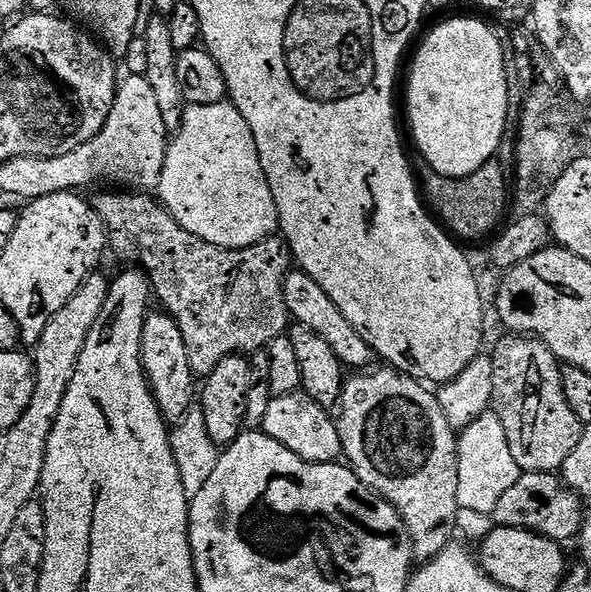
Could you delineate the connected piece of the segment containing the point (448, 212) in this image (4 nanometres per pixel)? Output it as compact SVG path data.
M496 159L488 160L483 166L479 166L479 170L475 170L475 174L467 174L463 178L449 178L438 172L424 173L424 199L439 217L440 223L454 237L462 241L481 240L484 236L492 237L502 227L506 219L505 212L507 216L507 205L511 200L511 184L508 179L505 181L505 172L497 163Z

